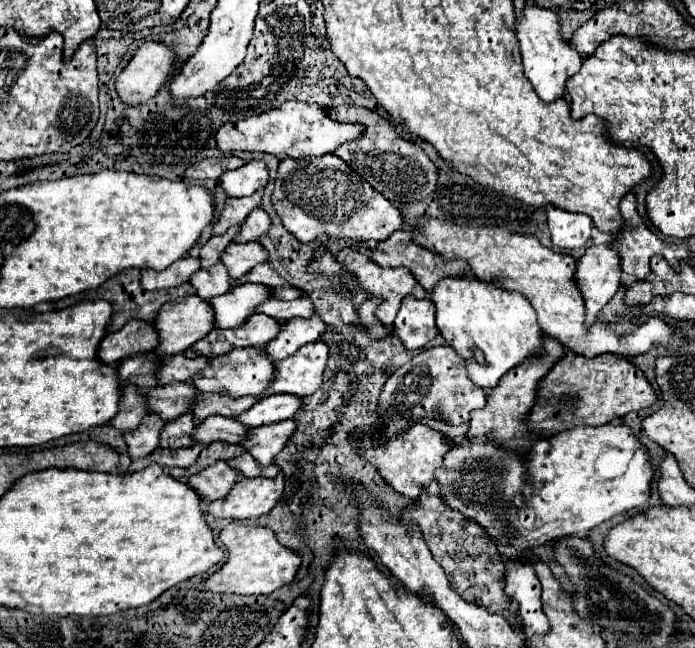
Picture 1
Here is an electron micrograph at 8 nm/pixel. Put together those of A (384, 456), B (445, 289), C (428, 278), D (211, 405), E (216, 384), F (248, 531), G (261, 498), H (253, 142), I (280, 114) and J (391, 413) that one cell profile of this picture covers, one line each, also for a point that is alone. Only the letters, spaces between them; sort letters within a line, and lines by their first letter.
A
B
C
D
E
F
G
H I
J

